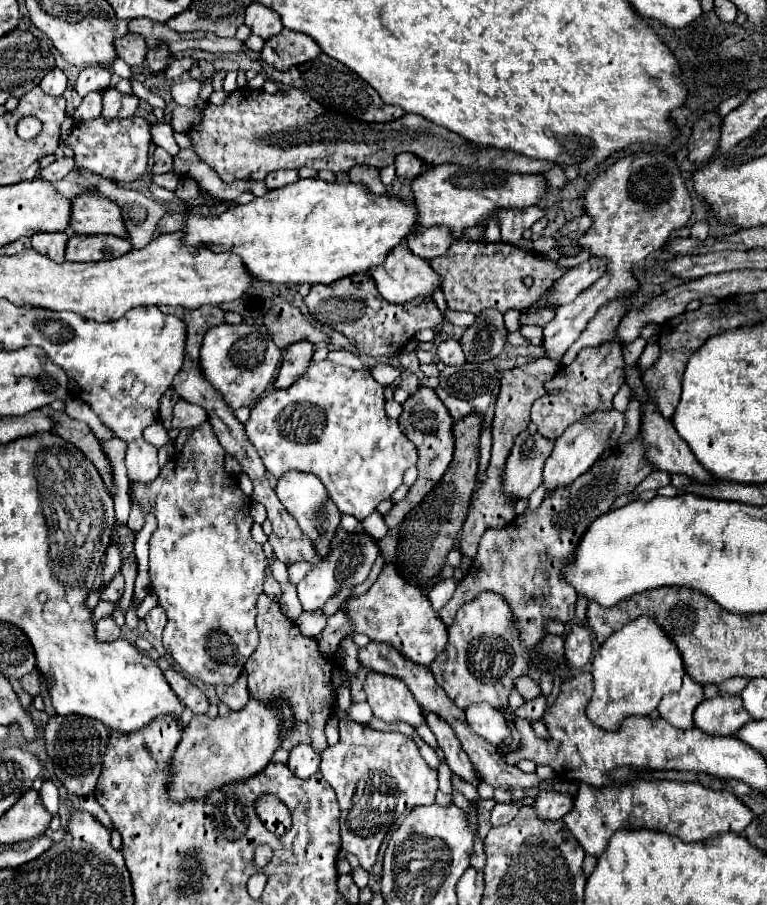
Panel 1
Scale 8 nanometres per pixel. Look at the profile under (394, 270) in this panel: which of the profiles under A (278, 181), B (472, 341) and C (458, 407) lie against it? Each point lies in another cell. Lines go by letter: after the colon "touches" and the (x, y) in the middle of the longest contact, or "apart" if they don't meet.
A: apart
B: apart
C: apart

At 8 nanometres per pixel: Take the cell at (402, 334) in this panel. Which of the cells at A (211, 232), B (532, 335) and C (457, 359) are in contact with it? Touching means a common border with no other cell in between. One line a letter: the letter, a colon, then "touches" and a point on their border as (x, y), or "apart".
A: touches (339, 279)
B: apart
C: apart

